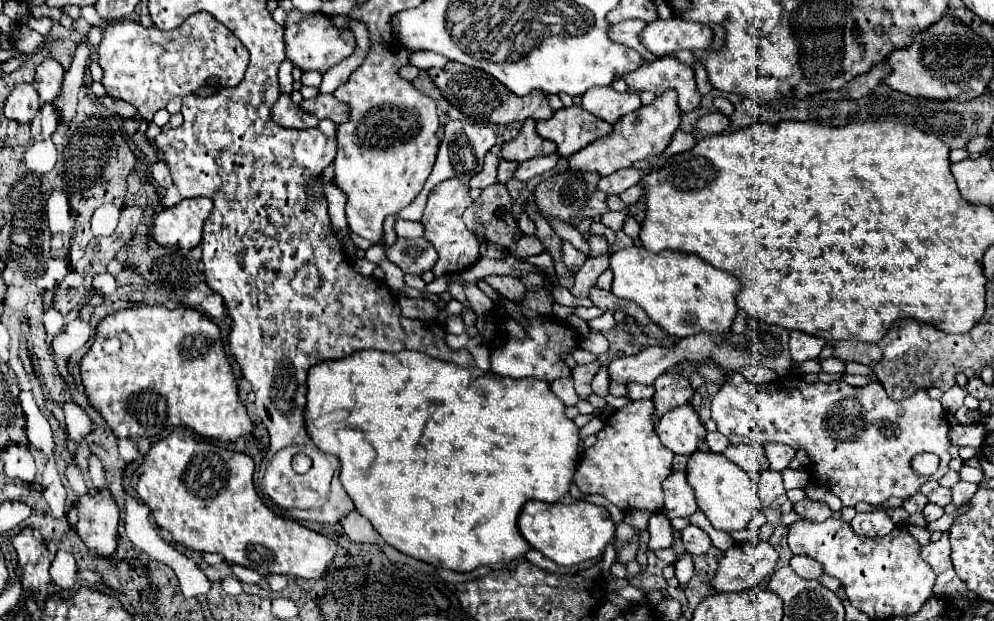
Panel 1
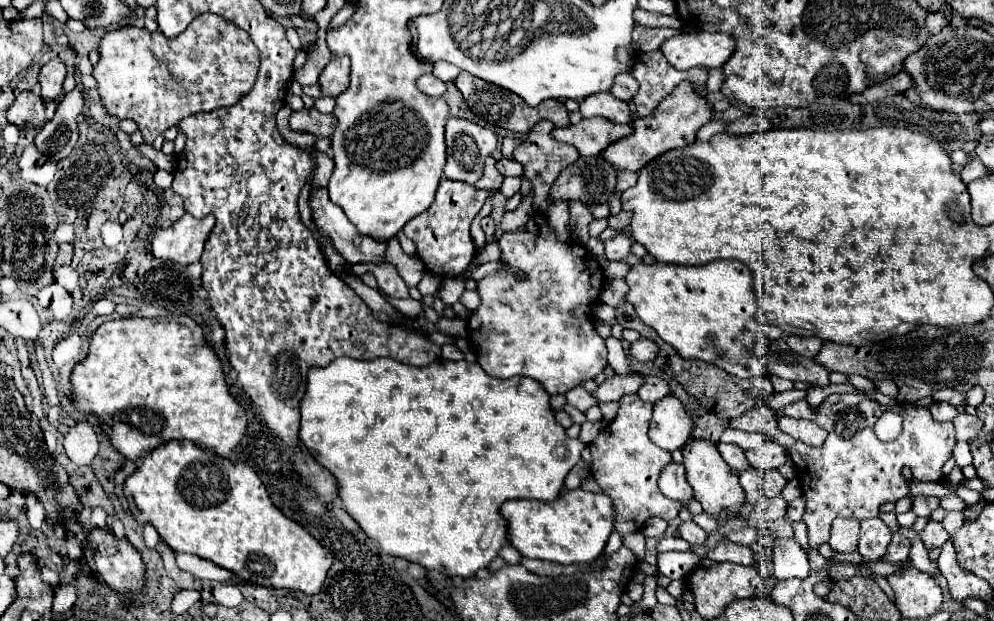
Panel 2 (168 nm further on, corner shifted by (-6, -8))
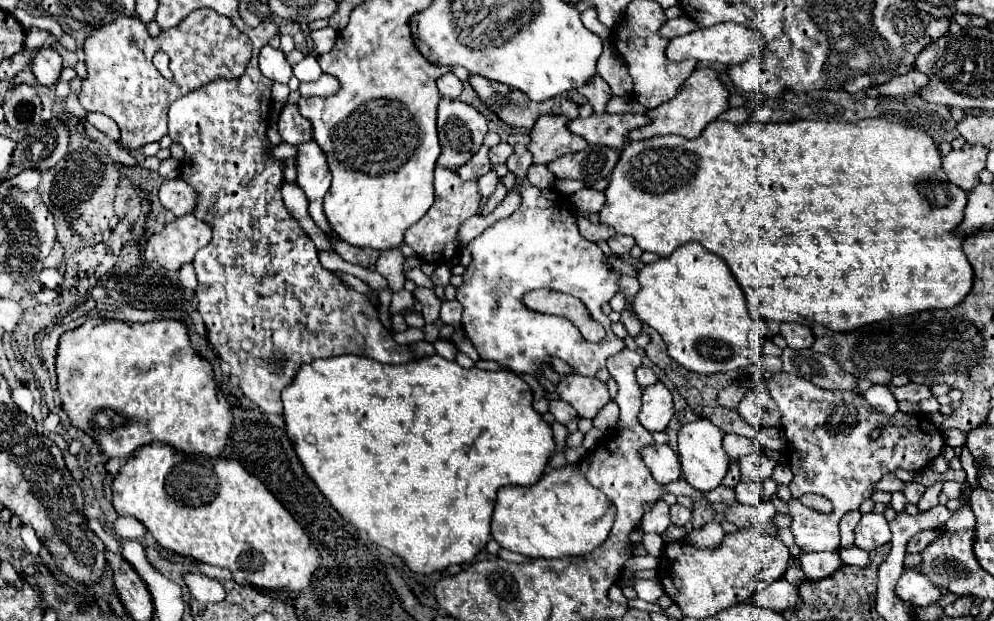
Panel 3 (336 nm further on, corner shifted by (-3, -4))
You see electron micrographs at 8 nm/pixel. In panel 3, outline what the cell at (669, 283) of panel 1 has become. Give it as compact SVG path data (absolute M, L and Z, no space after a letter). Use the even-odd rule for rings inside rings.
M689 242L671 256L647 264L637 280L641 290L633 300L633 312L661 334L677 364L691 372L717 374L759 362L761 346L771 339L768 324L749 316L747 300L719 256Z

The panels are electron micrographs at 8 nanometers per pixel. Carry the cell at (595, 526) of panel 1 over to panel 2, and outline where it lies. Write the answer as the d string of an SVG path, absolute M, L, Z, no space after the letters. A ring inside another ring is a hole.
M580 488L568 492L564 490L558 500L544 504L538 500L508 500L502 504L502 514L508 520L508 540L510 544L522 552L526 558L538 558L538 560L548 560L548 562L558 562L558 564L590 564L594 562L602 552L608 542L608 536L612 534L612 500L606 494L592 494L584 492Z

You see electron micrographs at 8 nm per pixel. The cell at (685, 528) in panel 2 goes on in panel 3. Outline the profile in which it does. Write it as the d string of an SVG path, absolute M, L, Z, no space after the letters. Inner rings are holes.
M673 504L671 506L671 522L677 526L685 526L691 520L691 510L681 506L681 504Z

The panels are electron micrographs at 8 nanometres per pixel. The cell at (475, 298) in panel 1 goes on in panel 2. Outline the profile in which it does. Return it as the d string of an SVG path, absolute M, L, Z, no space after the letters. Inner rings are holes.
M458 276L456 280L448 280L444 278L444 288L438 292L438 296L442 298L444 304L456 304L460 300L460 296L466 290L466 280L464 276Z

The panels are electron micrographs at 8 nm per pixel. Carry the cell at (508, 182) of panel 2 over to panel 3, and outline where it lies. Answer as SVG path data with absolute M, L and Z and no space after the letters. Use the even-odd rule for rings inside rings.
M487 172L485 176L481 176L481 178L477 180L479 194L481 194L481 196L485 196L485 198L489 198L489 196L495 192L497 182L499 182L499 176L497 176L495 172Z

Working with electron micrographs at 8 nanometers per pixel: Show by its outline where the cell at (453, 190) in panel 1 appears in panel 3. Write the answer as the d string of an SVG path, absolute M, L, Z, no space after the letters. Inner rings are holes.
M443 166L435 168L435 204L417 224L413 224L413 228L409 228L409 232L405 232L405 242L417 254L417 258L431 264L447 264L459 254L457 230L469 216L477 214L481 200L475 184L475 180L461 180L455 170Z

